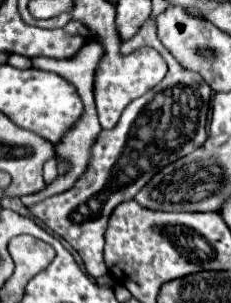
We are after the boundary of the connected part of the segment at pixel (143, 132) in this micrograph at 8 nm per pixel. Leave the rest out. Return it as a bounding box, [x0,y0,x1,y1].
[27,17,211,279]

